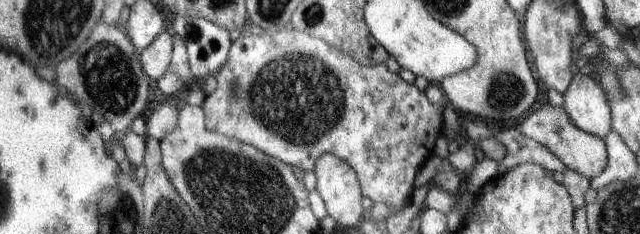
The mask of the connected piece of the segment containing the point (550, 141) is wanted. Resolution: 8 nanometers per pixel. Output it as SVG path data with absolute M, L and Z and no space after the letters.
M551 102L545 103L535 111L528 112L527 117L523 119L518 128L524 136L530 137L546 147L570 170L576 171L590 180L601 175L608 166L610 151L606 149L605 142L600 137L579 129L562 107L555 107Z

